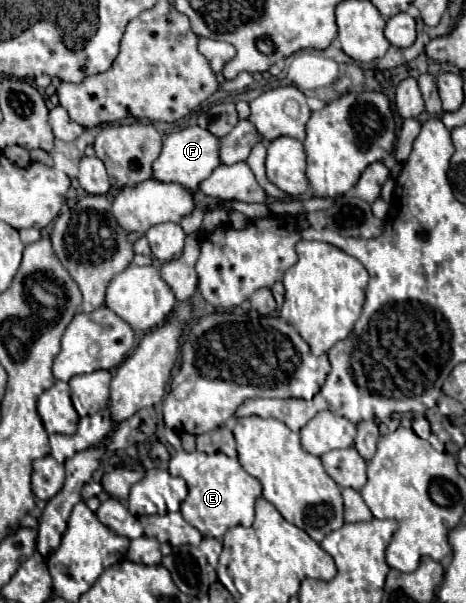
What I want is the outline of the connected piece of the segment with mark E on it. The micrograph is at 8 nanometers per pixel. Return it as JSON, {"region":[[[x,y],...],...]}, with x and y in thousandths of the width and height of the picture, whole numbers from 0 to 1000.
{"region":[[[391,745],[365,761],[361,781],[378,791],[395,791],[403,801],[403,824],[386,841],[391,857],[421,874],[433,887],[476,897],[481,884],[506,871],[536,874],[545,864],[545,831],[562,821],[562,804],[549,791],[532,788],[511,761],[494,761],[481,751],[442,755],[429,748],[395,751]]]}

